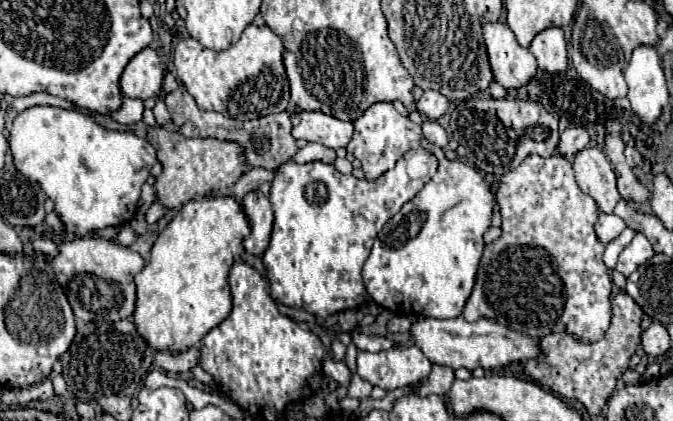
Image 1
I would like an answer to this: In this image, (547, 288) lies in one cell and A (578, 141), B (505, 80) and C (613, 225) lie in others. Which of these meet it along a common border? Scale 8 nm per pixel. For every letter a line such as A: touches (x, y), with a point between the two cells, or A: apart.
A: touches (564, 157)
B: apart
C: touches (596, 232)

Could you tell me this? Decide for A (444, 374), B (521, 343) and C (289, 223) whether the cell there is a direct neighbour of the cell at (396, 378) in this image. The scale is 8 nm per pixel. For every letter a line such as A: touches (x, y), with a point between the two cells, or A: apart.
A: touches (430, 372)
B: touches (423, 352)
C: apart

